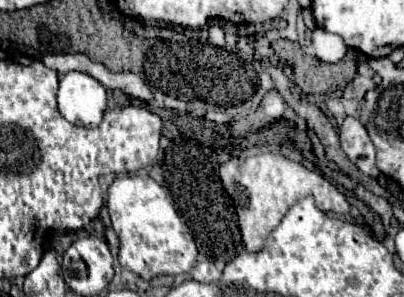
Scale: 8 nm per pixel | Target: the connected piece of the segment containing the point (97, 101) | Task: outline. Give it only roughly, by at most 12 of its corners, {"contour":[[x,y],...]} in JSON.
{"contour":[[87,73],[59,79],[61,115],[97,127],[107,107],[105,87]]}

